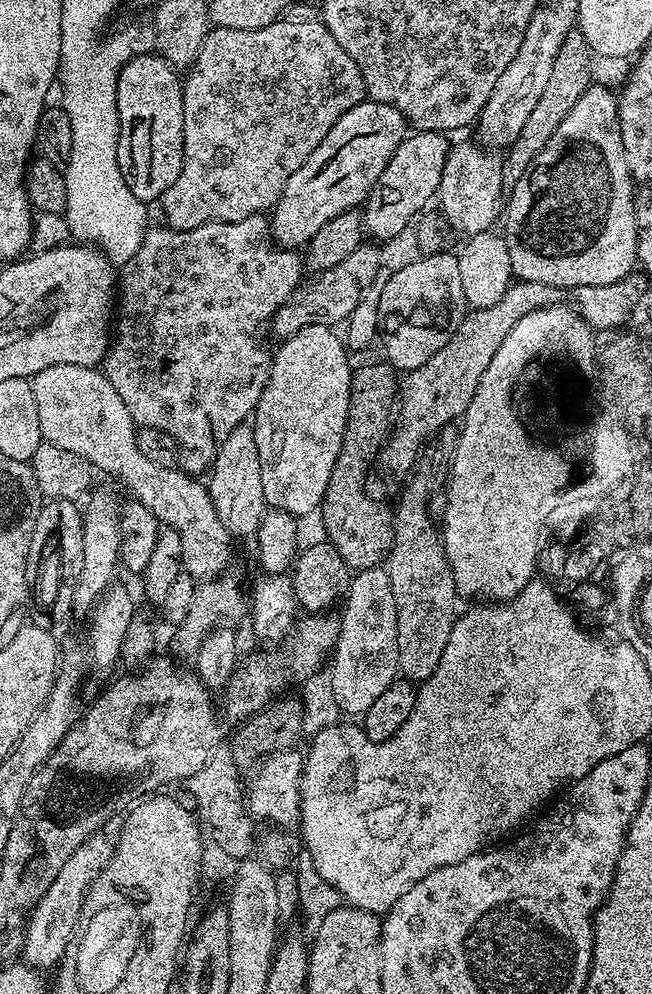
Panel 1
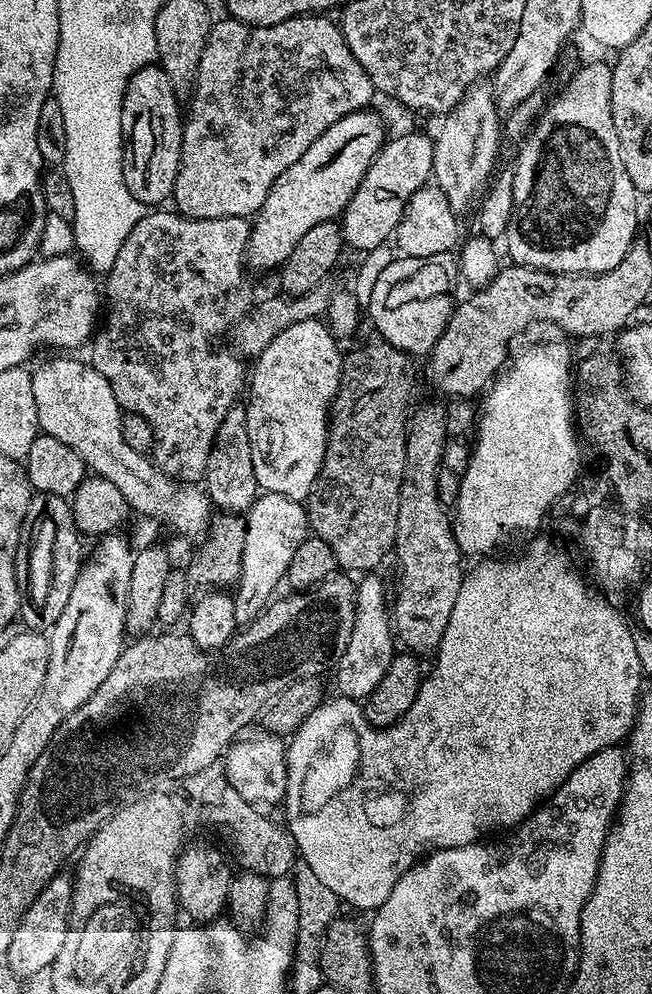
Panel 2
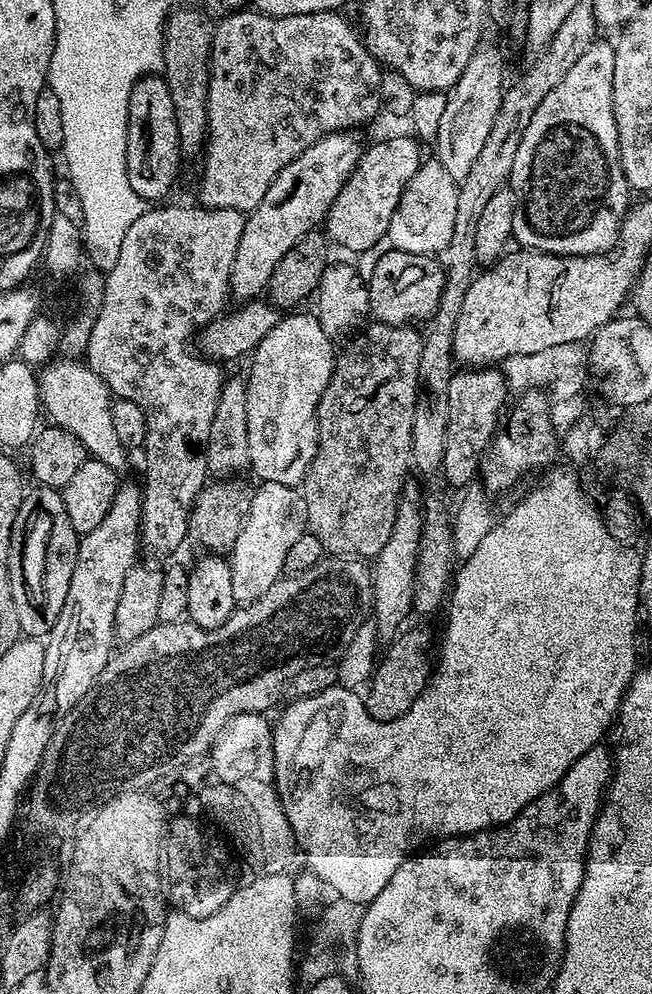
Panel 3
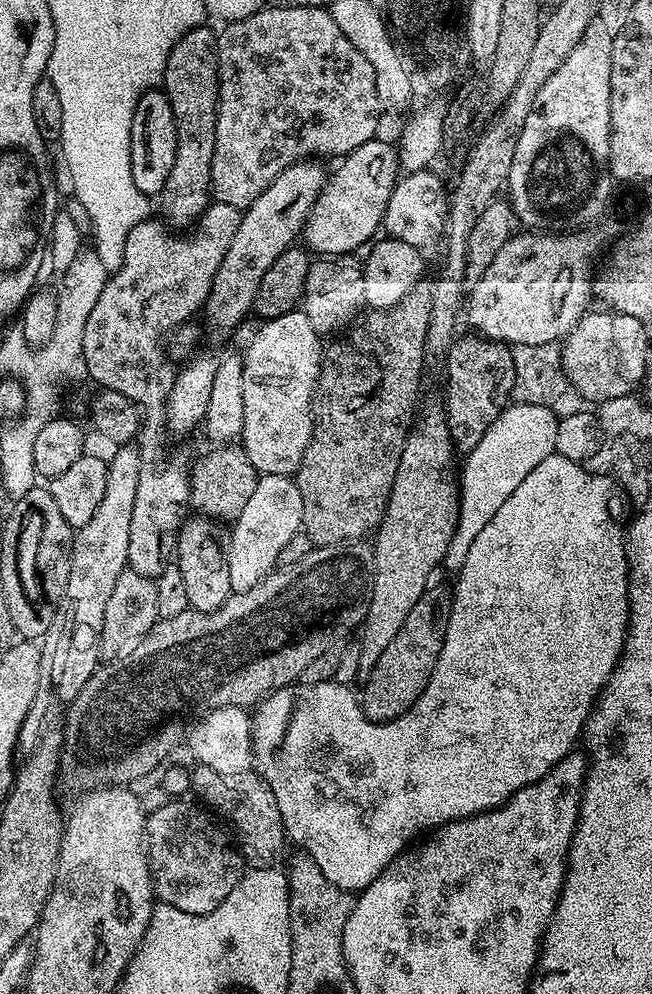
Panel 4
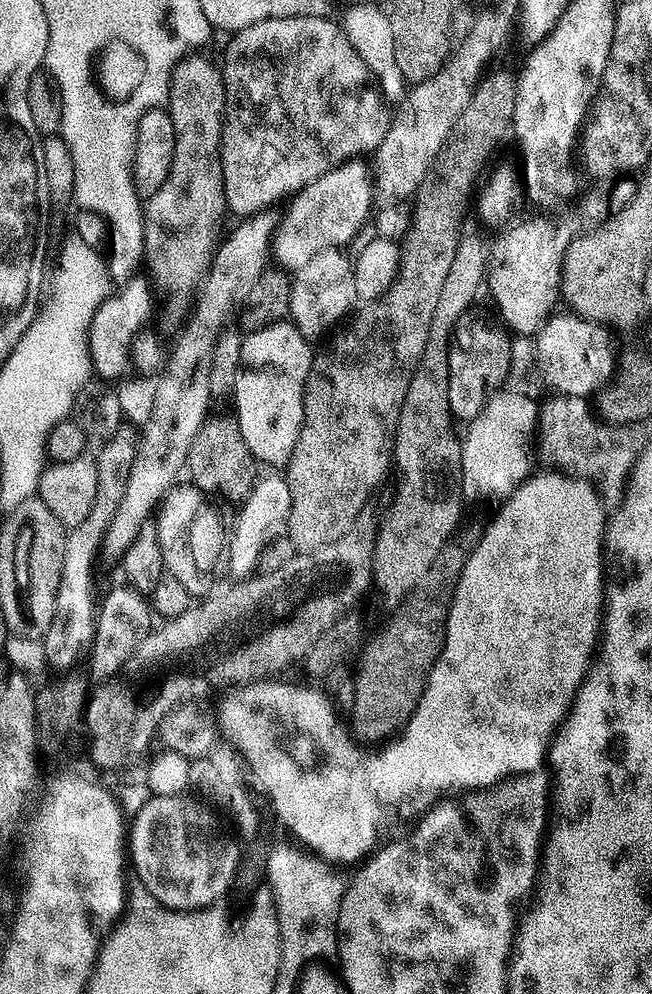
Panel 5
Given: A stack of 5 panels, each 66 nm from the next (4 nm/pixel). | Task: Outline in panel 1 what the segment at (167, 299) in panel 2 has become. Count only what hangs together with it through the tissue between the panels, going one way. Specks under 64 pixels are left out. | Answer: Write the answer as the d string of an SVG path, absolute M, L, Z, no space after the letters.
M264 214L242 218L238 222L210 222L185 232L167 226L149 227L142 238L142 246L138 246L138 252L123 264L118 276L118 315L114 320L114 335L108 345L108 354L102 361L102 371L110 386L118 390L118 398L126 402L132 421L137 426L162 430L176 440L180 471L195 477L207 473L218 454L220 441L226 438L226 434L230 434L230 430L234 430L234 426L245 423L255 413L258 398L262 398L262 390L266 386L268 371L272 365L269 349L266 350L260 345L260 331L263 328L265 331L266 325L282 306L282 302L286 302L286 298L290 298L290 294L300 287L300 270L302 271L301 253L277 245L272 238L269 217Z

